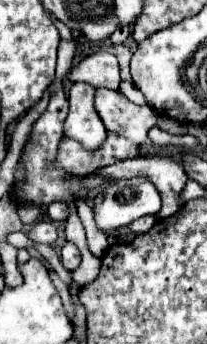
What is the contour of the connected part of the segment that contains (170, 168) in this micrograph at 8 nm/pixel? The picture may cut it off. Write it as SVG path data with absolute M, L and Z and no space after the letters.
M151 156L151 158L133 158L133 160L121 160L119 164L113 164L113 166L107 166L107 168L101 168L97 170L95 174L87 176L87 182L85 186L87 188L93 188L93 186L101 186L103 180L123 180L123 178L145 178L145 180L151 180L155 184L155 188L159 190L161 198L163 198L163 210L157 212L159 218L165 218L165 216L171 216L173 212L179 210L179 192L183 190L185 182L187 182L187 172L183 168L183 162L179 158L173 158L173 156Z

